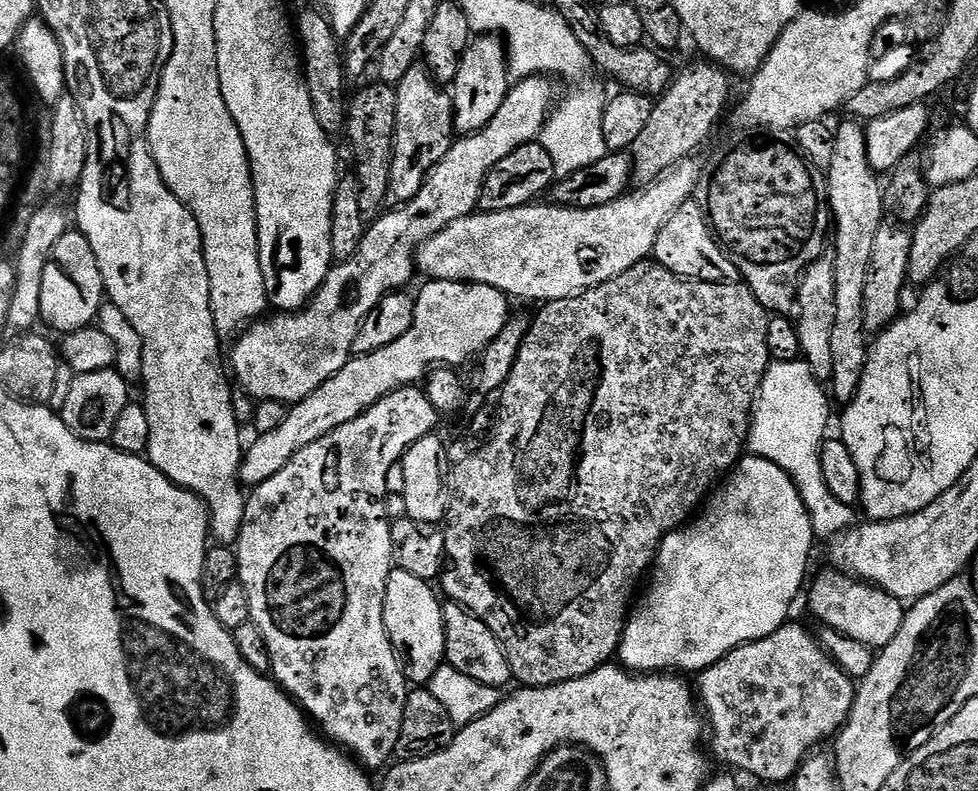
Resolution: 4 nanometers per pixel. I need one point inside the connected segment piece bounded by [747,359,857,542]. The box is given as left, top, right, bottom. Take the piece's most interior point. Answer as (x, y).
(790, 415)

